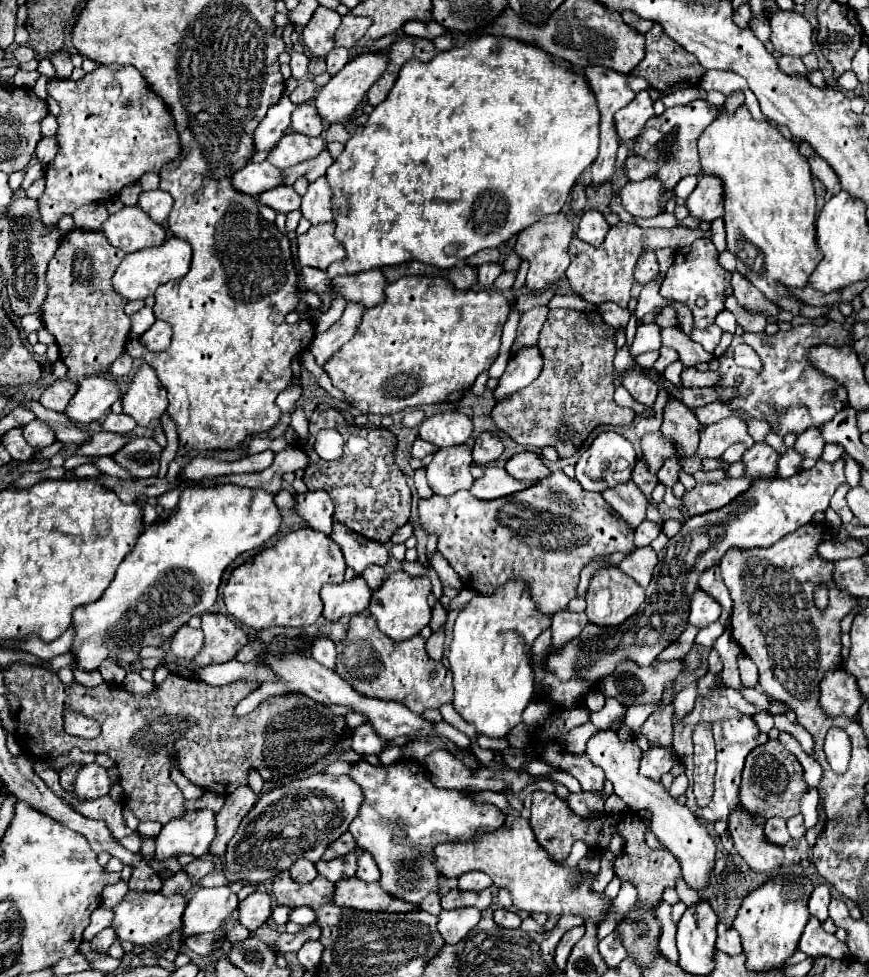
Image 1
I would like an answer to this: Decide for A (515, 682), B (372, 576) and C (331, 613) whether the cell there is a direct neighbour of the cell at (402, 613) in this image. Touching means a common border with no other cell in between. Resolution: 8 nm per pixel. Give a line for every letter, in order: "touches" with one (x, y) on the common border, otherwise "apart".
A: apart
B: touches (380, 585)
C: touches (369, 601)

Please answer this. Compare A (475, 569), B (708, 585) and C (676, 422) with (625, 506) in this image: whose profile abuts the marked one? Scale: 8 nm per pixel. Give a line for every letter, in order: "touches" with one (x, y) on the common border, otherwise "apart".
A: touches (620, 517)
B: apart
C: apart

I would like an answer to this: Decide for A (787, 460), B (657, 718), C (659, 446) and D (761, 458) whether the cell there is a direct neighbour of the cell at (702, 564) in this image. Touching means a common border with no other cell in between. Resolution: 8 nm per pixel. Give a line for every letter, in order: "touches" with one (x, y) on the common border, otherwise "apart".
A: touches (788, 476)
B: apart
C: apart
D: touches (766, 478)

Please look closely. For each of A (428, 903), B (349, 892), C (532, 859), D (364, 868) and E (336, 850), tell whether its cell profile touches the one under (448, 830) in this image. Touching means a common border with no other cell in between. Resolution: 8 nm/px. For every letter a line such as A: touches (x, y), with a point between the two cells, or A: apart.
A: touches (428, 894)
B: touches (396, 896)
C: touches (456, 840)
D: touches (374, 861)
E: touches (354, 839)

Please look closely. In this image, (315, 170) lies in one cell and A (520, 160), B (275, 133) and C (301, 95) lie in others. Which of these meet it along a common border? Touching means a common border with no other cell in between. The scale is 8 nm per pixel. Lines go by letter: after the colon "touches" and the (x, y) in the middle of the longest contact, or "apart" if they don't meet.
A: touches (328, 168)
B: apart
C: apart

